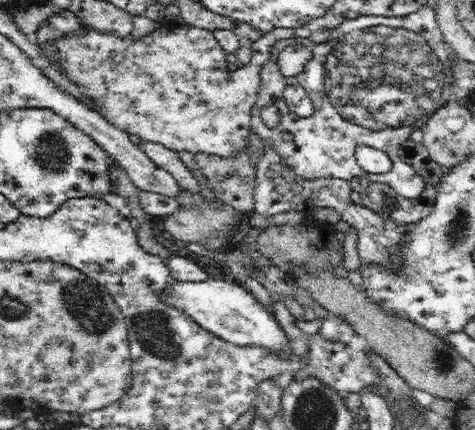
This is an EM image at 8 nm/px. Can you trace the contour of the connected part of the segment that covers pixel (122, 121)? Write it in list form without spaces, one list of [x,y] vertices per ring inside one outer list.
[[[186,24],[186,26],[176,25],[174,27],[166,27],[166,25],[158,26],[154,31],[151,31],[149,35],[145,35],[144,38],[140,38],[137,41],[133,41],[132,34],[126,35],[126,37],[118,37],[113,33],[102,33],[97,29],[92,29],[86,26],[84,33],[76,33],[76,35],[70,35],[70,37],[60,37],[54,45],[39,45],[38,47],[43,52],[44,58],[42,62],[43,65],[48,65],[54,67],[56,70],[64,71],[62,74],[64,77],[67,76],[72,83],[76,84],[83,95],[88,98],[92,98],[96,103],[94,111],[100,112],[104,119],[108,121],[113,127],[120,129],[121,131],[126,131],[129,135],[136,135],[141,141],[150,141],[155,145],[164,145],[168,149],[174,151],[191,151],[192,153],[210,153],[214,155],[219,155],[220,157],[236,157],[242,147],[247,145],[249,140],[249,135],[251,133],[251,111],[252,107],[256,105],[258,97],[260,95],[260,83],[261,83],[261,72],[262,67],[268,60],[270,60],[270,55],[272,51],[272,46],[281,39],[296,38],[294,35],[294,30],[292,28],[276,28],[272,29],[270,33],[260,36],[252,45],[253,56],[251,60],[246,65],[240,65],[240,68],[232,73],[228,72],[227,66],[228,61],[226,61],[226,53],[224,48],[218,43],[215,35],[212,31],[202,29],[200,27],[194,27],[192,25]]]

